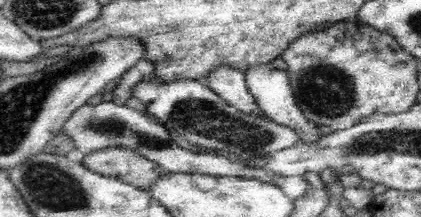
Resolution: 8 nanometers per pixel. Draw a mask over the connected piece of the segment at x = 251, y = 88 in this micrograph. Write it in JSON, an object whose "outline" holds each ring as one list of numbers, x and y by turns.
{"outline":[[271,62,257,64,245,70,245,80,250,95,254,97,254,101,258,104,262,113,265,113,271,120,279,122,279,124,293,126,294,129,296,129,296,133,300,135,301,142,297,143,295,146,320,140,319,138,322,137,322,134,319,134,319,130,317,130,319,126,308,121,308,119,302,115,300,109,298,109,298,104,294,101,294,92,290,85,289,76,285,70,276,68]]}

